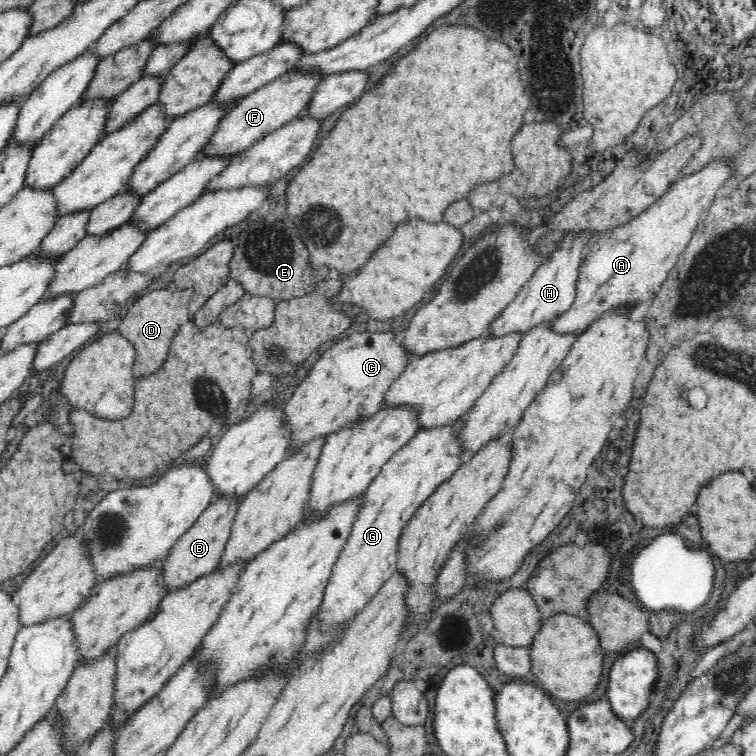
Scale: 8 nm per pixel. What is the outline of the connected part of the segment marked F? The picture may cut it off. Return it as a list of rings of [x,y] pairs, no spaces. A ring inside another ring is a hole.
[[[285,72],[266,86],[243,97],[241,101],[238,100],[221,116],[213,135],[198,151],[198,157],[239,155],[292,119],[298,119],[298,115],[305,110],[309,98],[312,98],[315,88],[322,79],[320,76],[301,76],[298,72]]]

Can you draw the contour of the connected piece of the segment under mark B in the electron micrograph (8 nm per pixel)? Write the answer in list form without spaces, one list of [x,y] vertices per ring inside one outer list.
[[[216,496],[214,501],[198,517],[198,520],[175,542],[168,556],[162,560],[163,578],[166,579],[167,593],[171,593],[178,587],[191,583],[193,579],[207,575],[218,568],[220,558],[223,557],[224,550],[227,548],[232,523],[241,501],[241,496]]]

